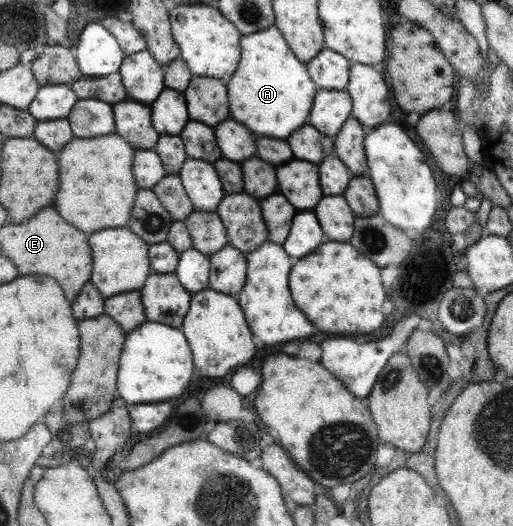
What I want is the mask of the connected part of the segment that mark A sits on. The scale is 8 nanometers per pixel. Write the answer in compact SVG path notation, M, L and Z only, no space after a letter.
M267 27L261 32L253 32L240 37L240 60L237 72L232 74L229 82L229 108L233 108L233 120L247 124L259 136L267 138L287 138L293 130L303 126L305 118L311 115L312 103L316 97L315 85L308 75L307 64L302 62L288 47L284 35L277 27Z

